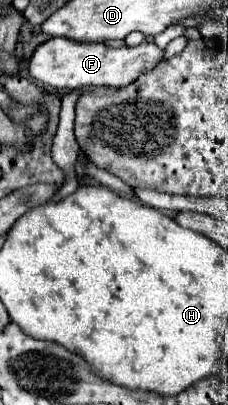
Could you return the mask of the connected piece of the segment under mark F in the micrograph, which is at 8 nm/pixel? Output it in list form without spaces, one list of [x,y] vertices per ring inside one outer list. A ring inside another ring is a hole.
[[[49,39],[41,43],[31,59],[29,59],[29,75],[53,89],[77,89],[85,85],[105,85],[105,87],[125,87],[133,83],[141,71],[153,69],[159,59],[163,57],[163,51],[155,43],[141,43],[137,47],[111,47],[105,43],[73,43],[71,39]]]

